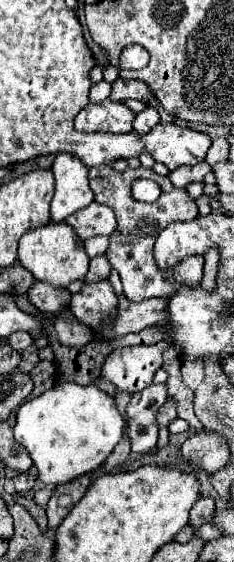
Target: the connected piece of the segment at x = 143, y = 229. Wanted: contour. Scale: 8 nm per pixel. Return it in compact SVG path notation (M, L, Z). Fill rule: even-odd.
M107 165L91 167L89 179L91 179L91 189L95 193L95 201L109 205L117 215L117 229L109 235L109 249L105 255L107 255L111 267L121 275L123 293L129 301L139 303L139 301L151 299L151 297L169 297L175 291L175 287L179 287L179 285L197 287L197 283L201 283L204 257L196 255L186 257L170 271L159 269L159 265L155 263L155 257L153 257L155 239L157 239L159 231L163 231L163 227L167 227L167 223L191 221L191 219L199 217L195 201L183 189L173 187L173 183L169 181L167 175L165 177L157 175L155 171L145 169L145 167L137 167L137 169L127 167L125 171L117 171L115 167L107 167ZM135 179L153 179L155 183L159 183L159 187L161 187L159 199L153 203L143 203L143 201L133 199L131 183Z

